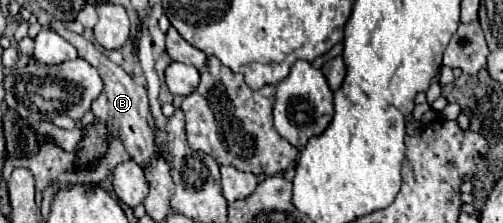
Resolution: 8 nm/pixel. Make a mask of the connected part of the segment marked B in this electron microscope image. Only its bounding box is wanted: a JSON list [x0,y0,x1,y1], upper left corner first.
[51,21,155,165]

